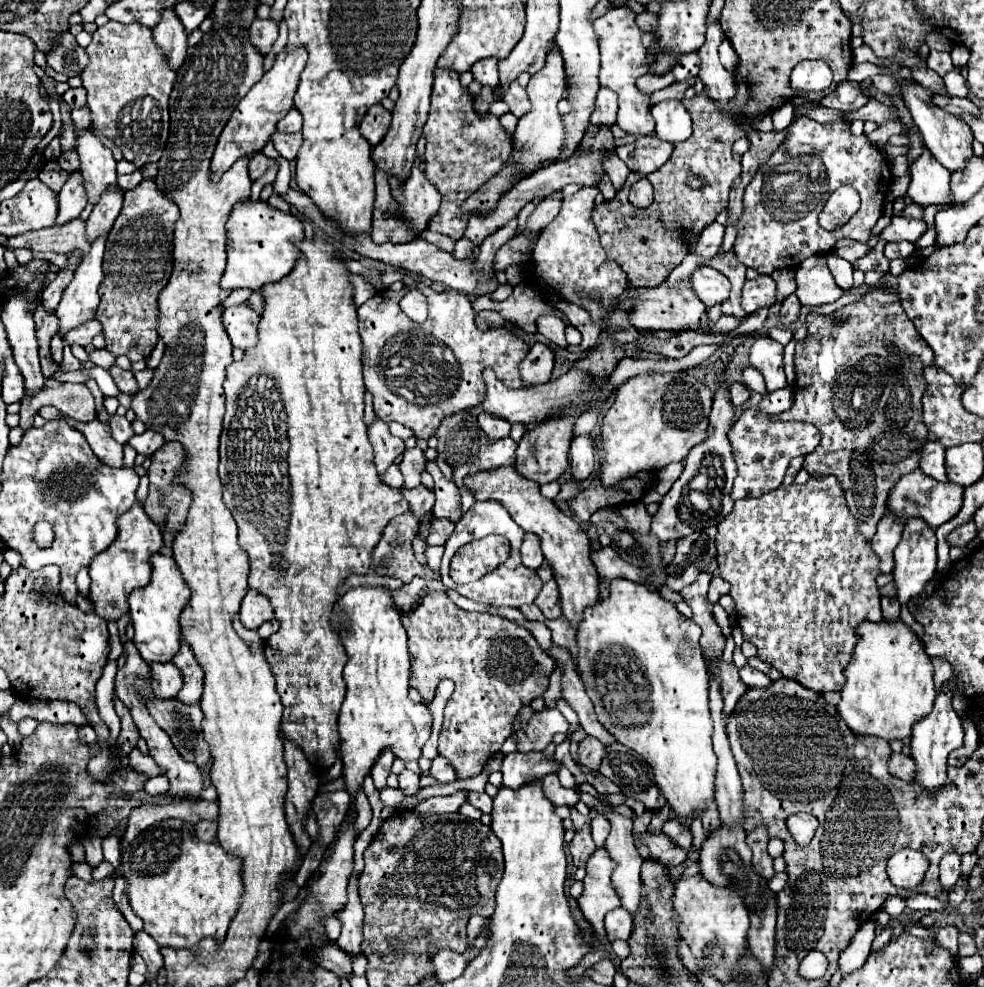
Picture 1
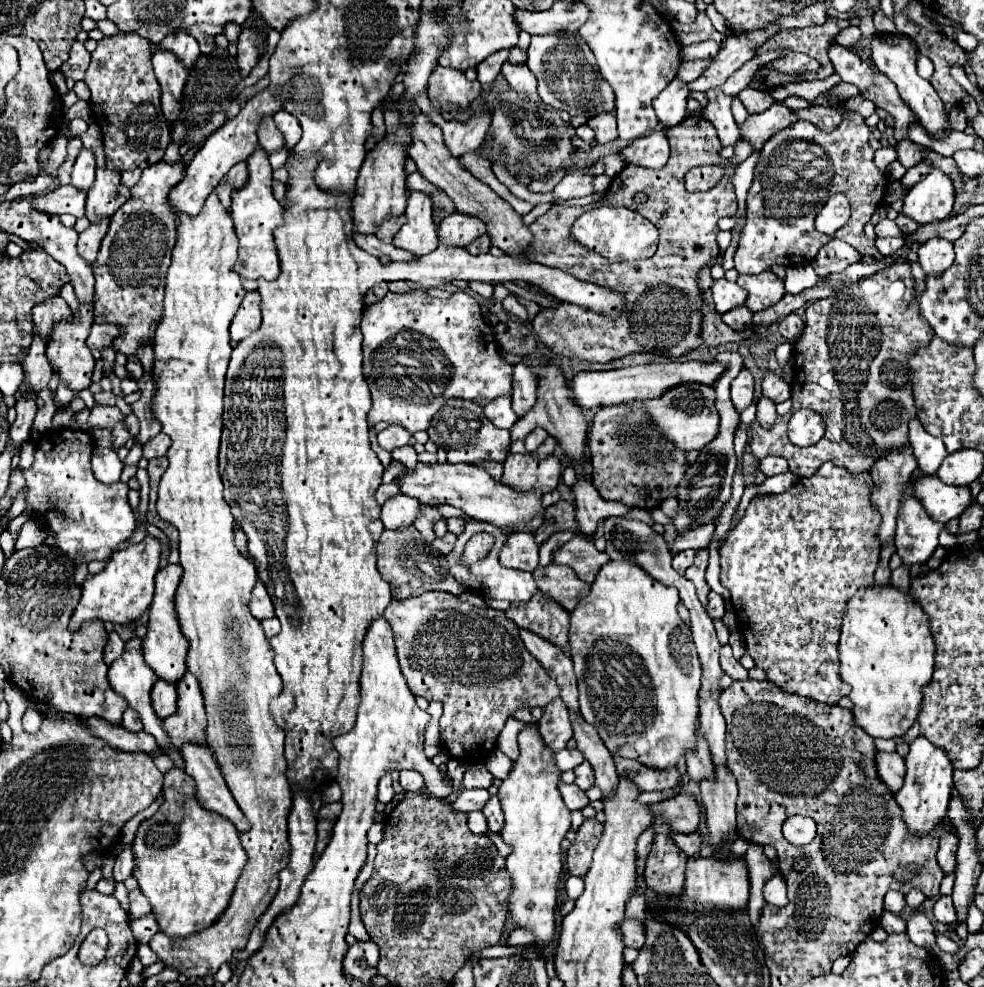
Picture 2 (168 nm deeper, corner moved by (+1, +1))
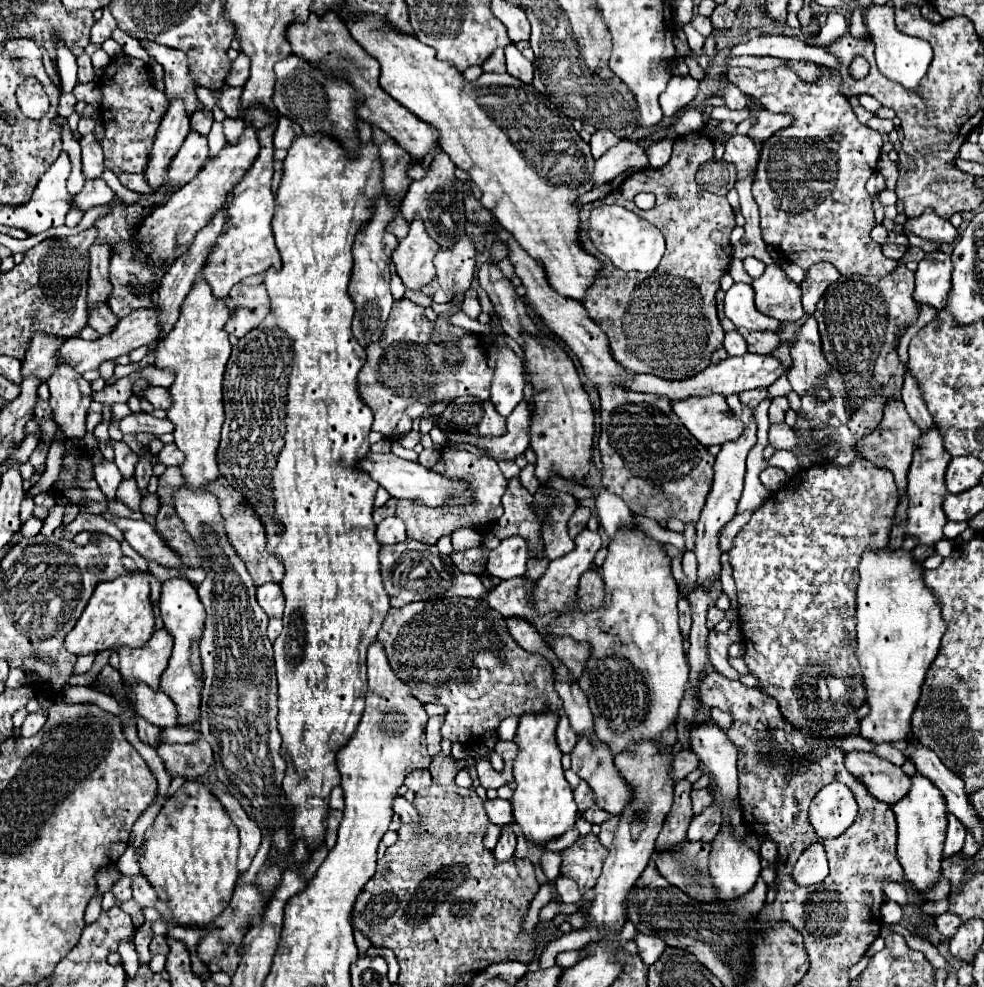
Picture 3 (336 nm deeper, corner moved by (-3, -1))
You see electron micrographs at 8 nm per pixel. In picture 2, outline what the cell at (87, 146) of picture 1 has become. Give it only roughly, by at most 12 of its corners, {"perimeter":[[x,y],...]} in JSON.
{"perimeter":[[97,168],[85,216],[113,216],[129,200],[119,172]]}

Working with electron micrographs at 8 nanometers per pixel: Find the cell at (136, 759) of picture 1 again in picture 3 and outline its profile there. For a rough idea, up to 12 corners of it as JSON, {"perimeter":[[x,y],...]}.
{"perimeter":[[201,782],[167,798],[141,872],[181,924],[237,882],[239,830]]}

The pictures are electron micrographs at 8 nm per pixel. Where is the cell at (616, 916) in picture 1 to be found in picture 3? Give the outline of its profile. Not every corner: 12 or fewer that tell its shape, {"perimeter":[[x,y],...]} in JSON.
{"perimeter":[[635,936],[639,958],[655,964],[667,944],[657,936]]}

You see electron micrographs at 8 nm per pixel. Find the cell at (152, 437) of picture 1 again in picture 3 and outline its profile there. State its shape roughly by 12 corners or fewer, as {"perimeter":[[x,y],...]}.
{"perimeter":[[167,444],[157,456],[165,466],[183,464],[183,454],[175,444]]}

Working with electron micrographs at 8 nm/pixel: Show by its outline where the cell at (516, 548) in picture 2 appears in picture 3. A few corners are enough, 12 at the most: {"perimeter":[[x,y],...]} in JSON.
{"perimeter":[[507,538],[489,552],[487,570],[501,578],[523,576],[527,544]]}

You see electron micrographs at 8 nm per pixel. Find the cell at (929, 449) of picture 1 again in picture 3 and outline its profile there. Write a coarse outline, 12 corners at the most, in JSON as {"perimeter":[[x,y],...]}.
{"perimeter":[[909,370],[901,398],[921,432],[933,426],[919,384]]}

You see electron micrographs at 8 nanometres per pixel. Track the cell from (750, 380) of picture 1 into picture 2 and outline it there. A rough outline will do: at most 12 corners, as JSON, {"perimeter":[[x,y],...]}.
{"perimeter":[[765,394],[757,400],[757,420],[763,426],[777,418],[775,402]]}

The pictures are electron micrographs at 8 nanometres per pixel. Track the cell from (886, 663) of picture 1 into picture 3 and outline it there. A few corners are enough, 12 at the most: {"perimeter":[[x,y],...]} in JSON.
{"perimeter":[[865,550],[861,736],[905,740],[947,626],[911,552]]}

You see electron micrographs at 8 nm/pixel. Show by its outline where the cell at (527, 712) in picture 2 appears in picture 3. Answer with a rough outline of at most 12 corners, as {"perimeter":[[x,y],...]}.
{"perimeter":[[505,718],[497,734],[501,740],[513,740],[519,718]]}

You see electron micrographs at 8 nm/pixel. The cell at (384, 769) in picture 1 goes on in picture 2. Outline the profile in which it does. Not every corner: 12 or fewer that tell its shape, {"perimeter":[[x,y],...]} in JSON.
{"perimeter":[[391,774],[379,780],[379,802],[391,802]]}

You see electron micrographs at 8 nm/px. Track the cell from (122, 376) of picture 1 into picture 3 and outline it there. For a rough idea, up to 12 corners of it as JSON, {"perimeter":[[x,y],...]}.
{"perimeter":[[169,388],[145,390],[157,410],[169,410],[173,402]]}

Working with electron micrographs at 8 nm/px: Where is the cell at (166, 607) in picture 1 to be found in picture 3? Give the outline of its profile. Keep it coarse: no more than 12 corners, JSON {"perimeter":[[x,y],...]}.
{"perimeter":[[163,582],[159,610],[175,638],[161,692],[177,724],[199,720],[199,640],[205,608],[195,586]]}

